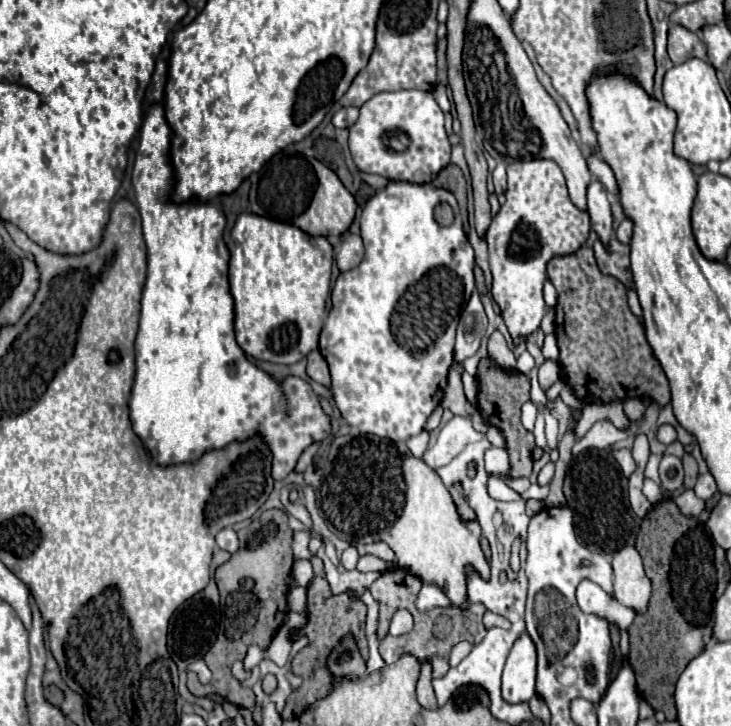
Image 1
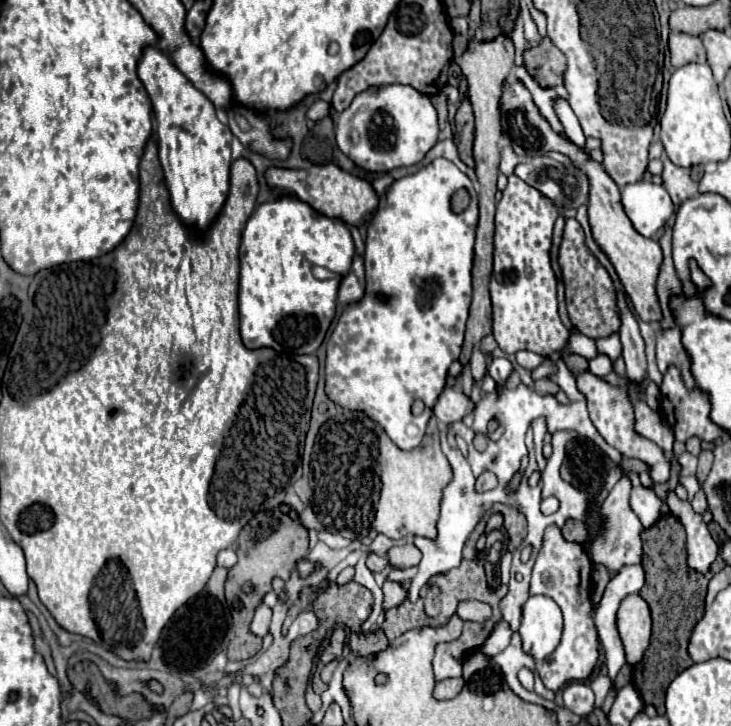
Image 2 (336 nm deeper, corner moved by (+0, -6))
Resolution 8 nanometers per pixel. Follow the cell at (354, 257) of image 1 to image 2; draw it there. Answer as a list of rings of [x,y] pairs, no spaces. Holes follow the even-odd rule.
[[[354,256],[350,272],[340,280],[338,288],[338,300],[342,304],[358,302],[364,294],[364,260],[362,256]]]

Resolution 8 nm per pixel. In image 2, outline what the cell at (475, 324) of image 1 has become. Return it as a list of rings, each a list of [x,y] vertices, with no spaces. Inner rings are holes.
[[[492,358],[490,366],[488,366],[488,374],[496,380],[496,382],[504,382],[508,378],[512,370],[512,364],[506,358]]]

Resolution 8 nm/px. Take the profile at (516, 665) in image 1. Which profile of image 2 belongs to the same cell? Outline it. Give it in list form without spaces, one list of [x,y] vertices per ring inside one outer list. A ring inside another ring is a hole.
[[[530,596],[524,604],[520,624],[522,648],[536,662],[546,660],[562,638],[562,612],[548,596]]]

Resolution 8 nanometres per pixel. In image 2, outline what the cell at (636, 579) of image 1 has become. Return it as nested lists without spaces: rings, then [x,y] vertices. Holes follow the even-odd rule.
[[[630,594],[622,600],[618,608],[618,632],[624,642],[628,664],[642,660],[644,650],[650,644],[650,608],[640,594]]]

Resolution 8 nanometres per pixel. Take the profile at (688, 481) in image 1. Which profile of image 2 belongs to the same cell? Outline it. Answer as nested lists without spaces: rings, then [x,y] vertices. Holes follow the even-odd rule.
[[[702,450],[702,452],[700,452],[700,456],[698,456],[698,474],[696,474],[698,484],[704,484],[708,472],[710,472],[710,468],[712,468],[712,460],[714,460],[714,456],[712,456],[710,450]]]

